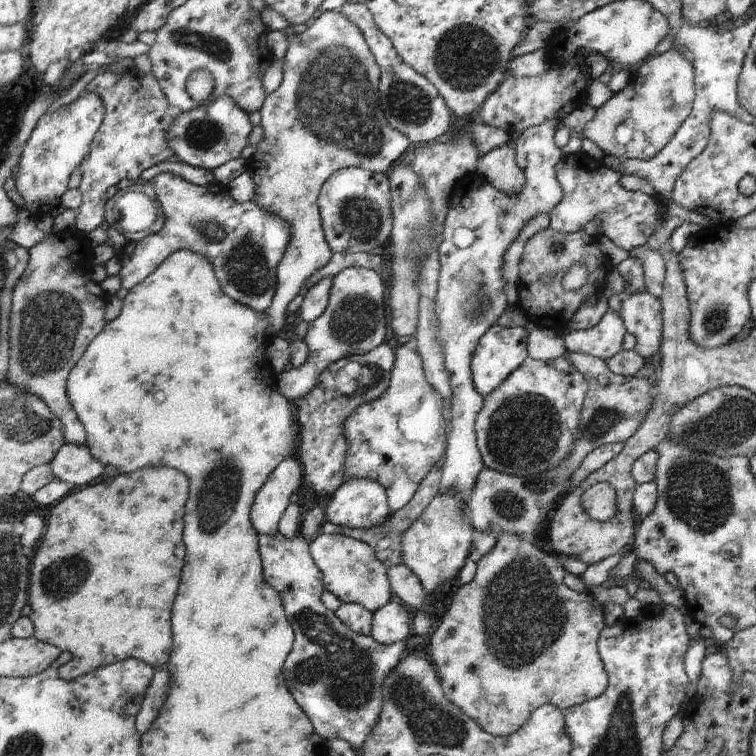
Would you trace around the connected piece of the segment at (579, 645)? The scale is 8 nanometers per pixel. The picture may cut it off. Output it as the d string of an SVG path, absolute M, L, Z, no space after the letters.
M501 533L497 537L496 546L486 556L482 556L476 564L477 570L472 582L466 586L455 585L453 592L449 595L445 612L438 620L434 632L430 635L431 659L437 670L438 678L440 678L444 696L486 732L497 737L505 737L518 732L528 722L530 714L534 710L538 710L540 706L551 704L564 711L566 708L582 704L604 694L608 688L609 678L597 648L598 636L605 627L604 606L594 598L593 594L586 591L574 591L564 584L563 579L567 572L560 562L556 562L554 554L550 555L538 549L533 544L532 539Z

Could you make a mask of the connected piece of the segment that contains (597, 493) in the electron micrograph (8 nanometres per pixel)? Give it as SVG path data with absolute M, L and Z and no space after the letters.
M598 483L582 494L581 507L589 518L606 522L616 516L617 494L608 483Z

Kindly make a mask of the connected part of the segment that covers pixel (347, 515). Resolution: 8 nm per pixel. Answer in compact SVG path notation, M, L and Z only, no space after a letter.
M368 478L343 482L325 504L326 521L336 526L370 530L392 516L386 489Z

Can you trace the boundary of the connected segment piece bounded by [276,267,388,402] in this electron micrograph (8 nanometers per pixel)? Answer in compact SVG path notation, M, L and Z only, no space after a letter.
M348 267L332 277L328 306L326 306L324 312L316 320L312 320L312 322L308 324L308 331L305 336L305 341L309 348L308 358L300 368L290 367L277 375L276 386L278 392L291 402L300 400L300 398L304 398L304 396L316 386L318 376L320 376L330 364L352 355L366 354L384 343L384 340L386 340L386 332L388 332L388 328L386 328L387 302L384 301L384 296L386 296L386 286L384 286L382 278L380 278L375 270L364 267Z

